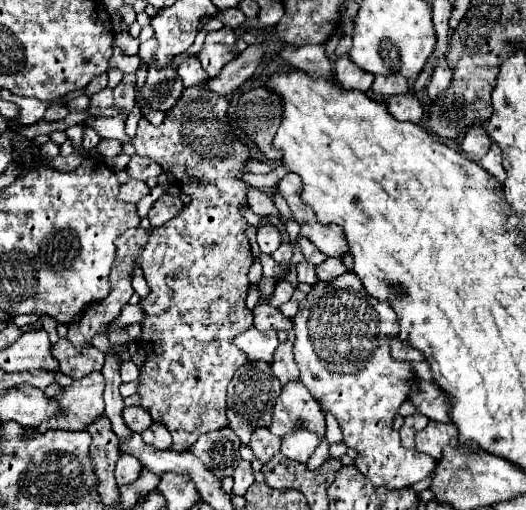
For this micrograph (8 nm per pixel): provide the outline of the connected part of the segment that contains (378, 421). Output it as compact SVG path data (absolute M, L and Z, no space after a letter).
M345 272L331 282L317 282L305 300L299 302L299 312L293 318L297 340L293 344L295 362L301 370L301 384L319 398L321 408L331 412L343 432L345 444L357 452L355 466L375 484L389 490L407 488L433 472L435 460L417 450L405 450L399 432L393 430L393 418L399 406L407 400L413 374L407 374L409 366L389 356L389 342L397 336L397 316L387 302L377 302L365 294L359 278L353 272Z

